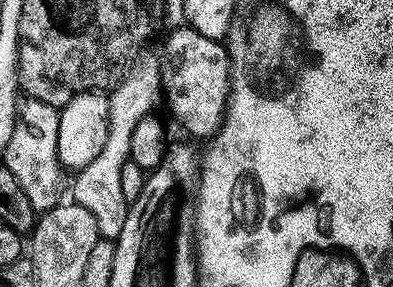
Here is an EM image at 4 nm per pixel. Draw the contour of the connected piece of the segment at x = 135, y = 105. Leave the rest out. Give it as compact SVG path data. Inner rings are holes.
M150 54L142 56L125 79L113 88L109 96L109 133L106 143L100 153L73 176L71 198L92 213L92 217L96 218L98 234L104 239L118 239L127 216L129 203L124 201L124 193L121 192L120 170L130 157L132 133L140 120L156 109L154 107L164 95L161 58Z

